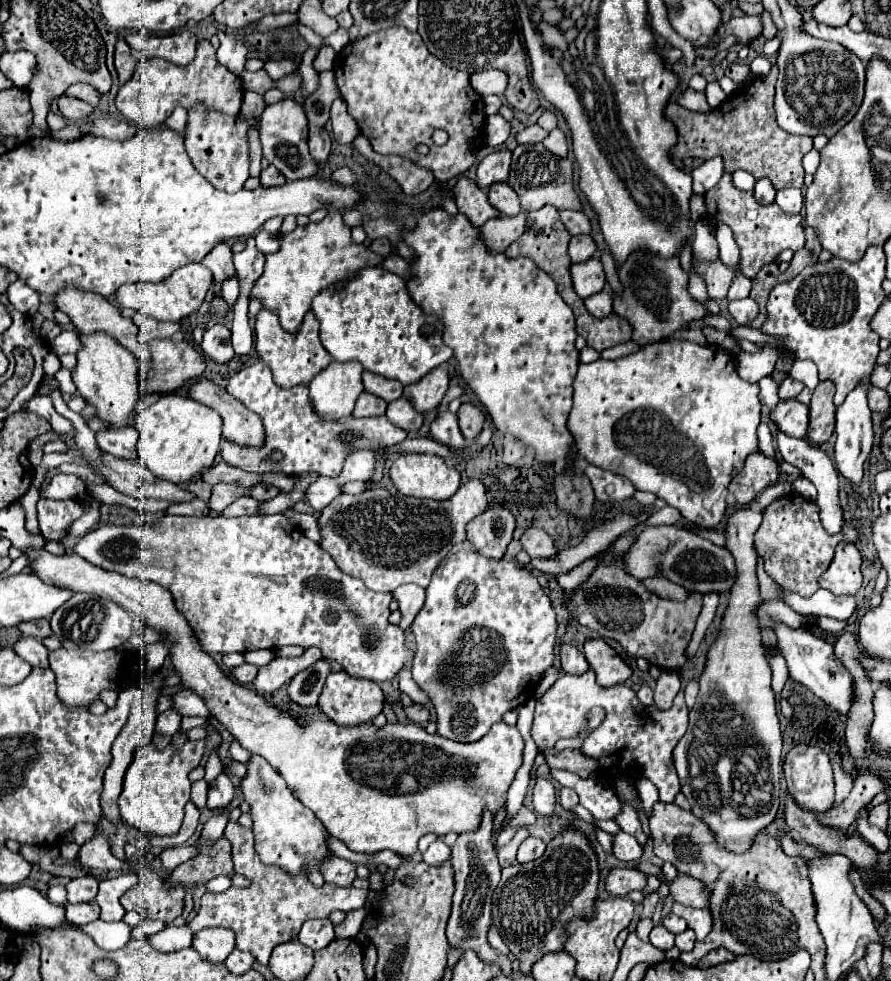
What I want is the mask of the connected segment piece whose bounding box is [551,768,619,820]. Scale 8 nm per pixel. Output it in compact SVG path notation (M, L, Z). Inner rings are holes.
M551 768L551 778L559 782L559 786L573 788L579 794L581 806L585 806L595 818L613 820L619 814L619 800L605 780L581 778L559 768Z

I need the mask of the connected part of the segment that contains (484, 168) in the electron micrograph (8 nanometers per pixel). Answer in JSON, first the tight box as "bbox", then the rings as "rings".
{"bbox":[477,150,511,190],"rings":[[[497,150],[485,156],[477,166],[477,186],[487,190],[495,182],[505,182],[511,166],[511,150]]]}

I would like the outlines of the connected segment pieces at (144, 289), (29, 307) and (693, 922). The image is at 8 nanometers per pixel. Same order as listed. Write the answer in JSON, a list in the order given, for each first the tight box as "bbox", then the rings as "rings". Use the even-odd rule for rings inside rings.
[{"bbox":[115,264,213,320],"rings":[[[187,264],[179,270],[175,270],[169,278],[161,280],[161,282],[135,282],[135,284],[123,284],[115,296],[117,296],[117,302],[123,306],[123,308],[133,308],[135,312],[141,312],[141,314],[147,314],[151,318],[157,318],[157,320],[181,320],[181,318],[187,318],[189,314],[197,312],[197,308],[203,304],[205,300],[205,294],[209,290],[213,282],[213,276],[211,272],[203,266],[203,264]]]},{"bbox":[7,280,39,316],"rings":[[[21,280],[13,282],[13,284],[9,286],[7,294],[9,294],[9,302],[11,302],[19,312],[23,312],[23,314],[27,314],[27,316],[33,316],[33,314],[37,312],[37,308],[39,308],[39,294],[37,294],[33,288],[29,288],[27,284],[23,284]]]},{"bbox":[673,904,711,940],"rings":[[[675,904],[673,912],[687,920],[689,928],[695,930],[697,940],[703,940],[711,932],[711,914],[709,914],[709,908],[687,908],[683,904]]]}]

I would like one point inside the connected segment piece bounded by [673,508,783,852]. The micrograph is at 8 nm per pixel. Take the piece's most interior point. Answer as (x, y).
(737, 795)

